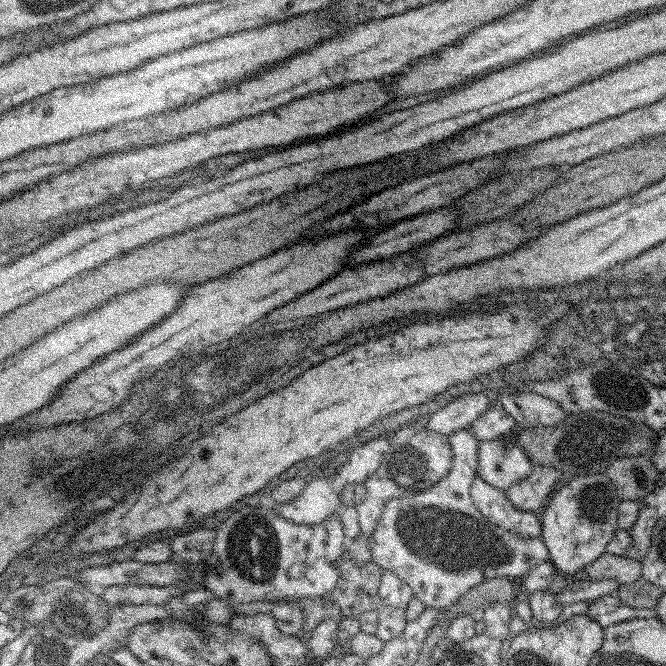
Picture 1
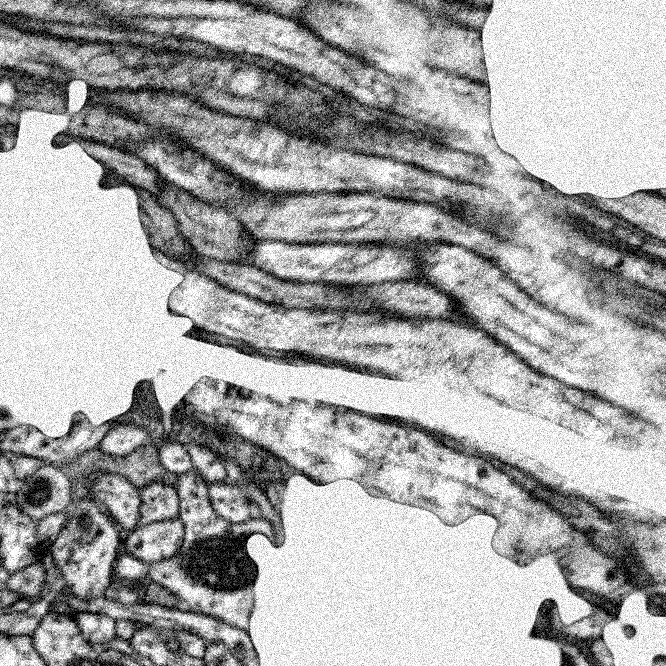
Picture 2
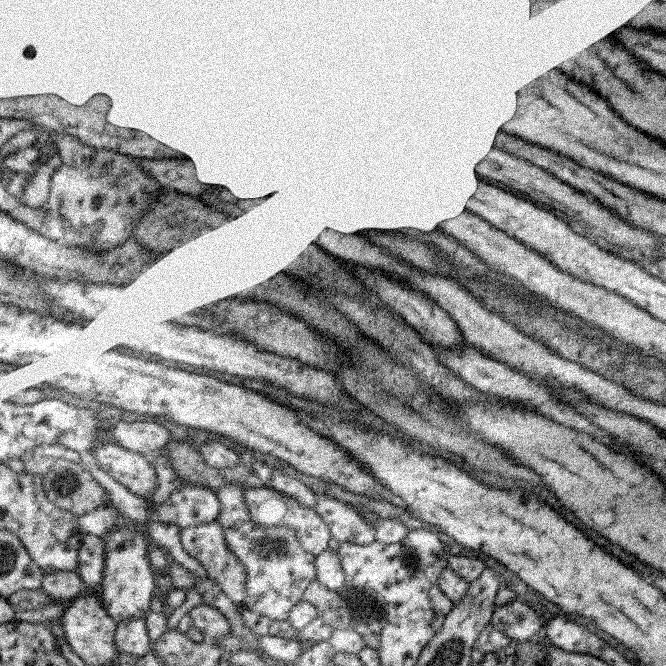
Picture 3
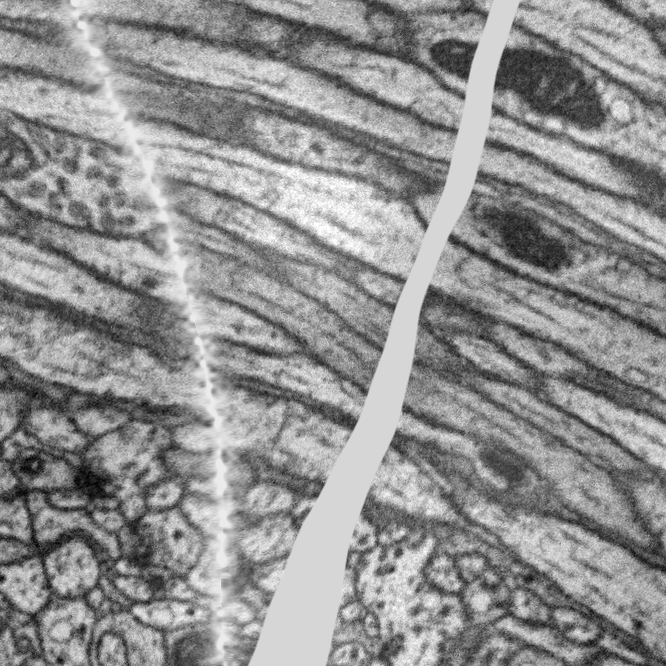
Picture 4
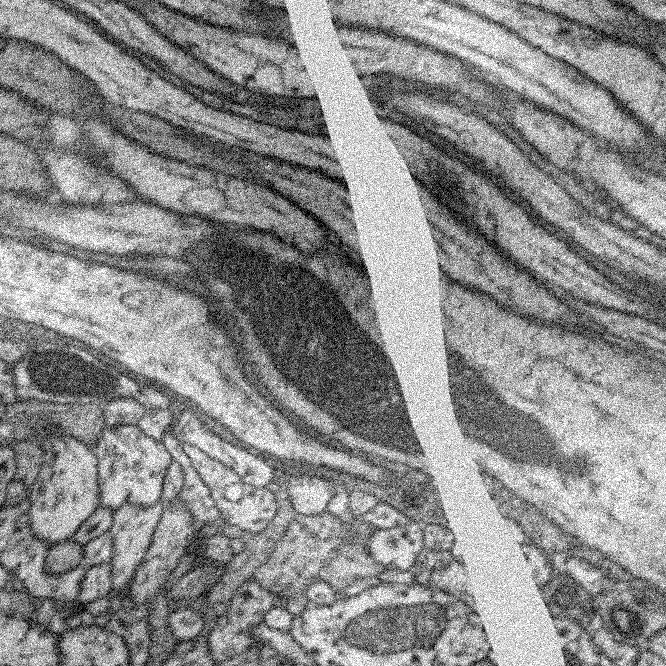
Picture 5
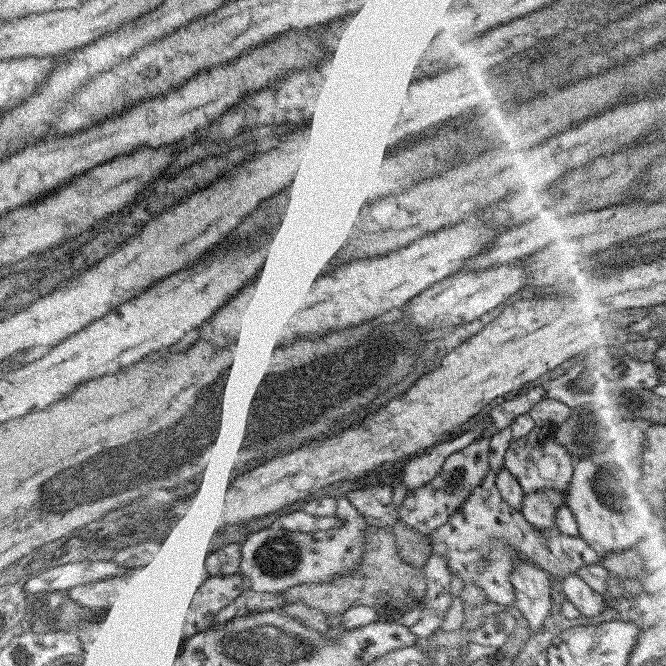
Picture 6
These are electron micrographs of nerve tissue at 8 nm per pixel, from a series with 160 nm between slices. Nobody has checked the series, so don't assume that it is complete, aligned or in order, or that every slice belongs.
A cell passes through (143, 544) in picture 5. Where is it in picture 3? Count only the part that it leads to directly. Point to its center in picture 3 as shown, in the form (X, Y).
(136, 472)

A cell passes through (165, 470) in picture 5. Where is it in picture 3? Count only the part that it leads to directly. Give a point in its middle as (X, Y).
(195, 504)

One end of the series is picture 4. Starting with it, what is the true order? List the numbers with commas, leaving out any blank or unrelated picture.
4, 3, 2, 1, 6, 5

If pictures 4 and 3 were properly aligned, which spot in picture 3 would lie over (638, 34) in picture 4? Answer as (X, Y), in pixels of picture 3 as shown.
(617, 45)

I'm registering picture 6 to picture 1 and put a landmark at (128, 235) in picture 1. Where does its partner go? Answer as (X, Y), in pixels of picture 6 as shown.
(125, 261)

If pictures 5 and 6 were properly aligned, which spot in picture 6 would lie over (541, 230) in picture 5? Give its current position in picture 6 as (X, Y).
(115, 260)

